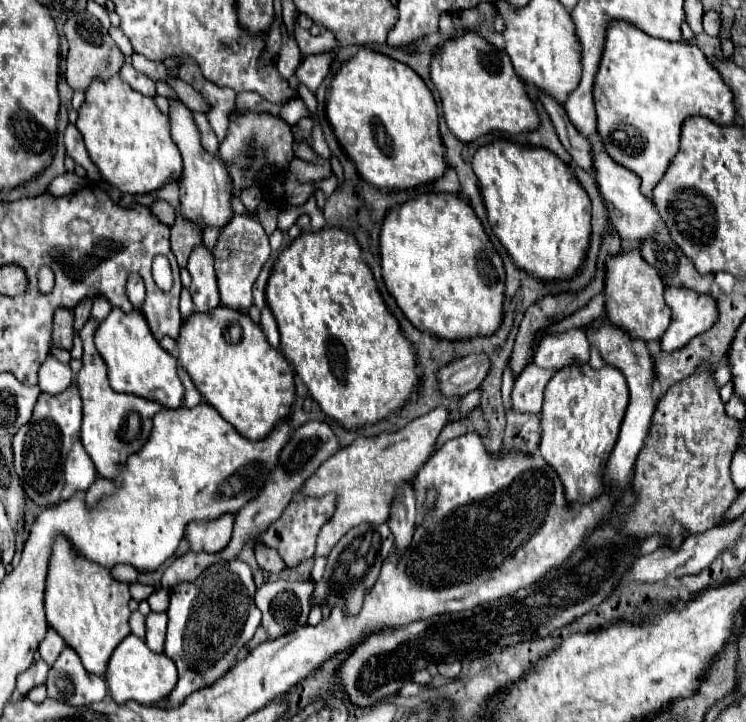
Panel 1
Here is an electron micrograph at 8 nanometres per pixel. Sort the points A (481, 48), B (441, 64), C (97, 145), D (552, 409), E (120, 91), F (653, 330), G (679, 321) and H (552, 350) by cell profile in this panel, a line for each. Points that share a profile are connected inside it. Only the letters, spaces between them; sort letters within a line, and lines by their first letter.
A B
C E
D
F
G
H

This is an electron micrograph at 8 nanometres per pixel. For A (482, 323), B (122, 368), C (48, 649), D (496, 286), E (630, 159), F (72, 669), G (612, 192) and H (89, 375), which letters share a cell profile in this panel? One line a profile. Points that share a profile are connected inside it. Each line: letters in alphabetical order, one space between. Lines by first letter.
A D
B
C
E
F
G
H

